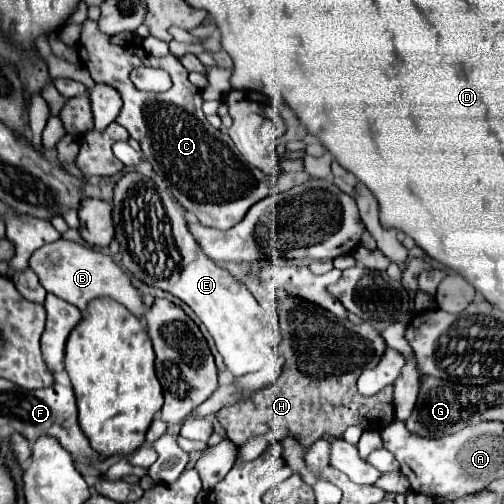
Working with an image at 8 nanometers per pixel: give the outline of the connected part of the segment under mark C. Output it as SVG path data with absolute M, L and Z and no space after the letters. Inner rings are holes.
M87 20L83 24L79 44L85 50L85 64L91 78L95 82L113 86L123 98L123 108L115 122L121 124L129 132L129 136L141 144L145 160L165 180L167 188L173 192L179 204L191 210L201 224L227 230L235 226L247 214L247 210L263 198L263 194L267 196L273 192L285 192L312 179L306 172L299 171L282 173L273 182L257 168L253 168L235 148L229 134L223 134L221 130L213 128L207 122L201 110L203 106L201 90L187 80L187 70L173 54L155 58L151 54L143 54L141 48L141 58L139 58L137 54L133 54L131 48L111 44L109 36L103 34L97 22L93 20ZM139 64L167 70L173 80L173 86L161 94L137 90L129 74ZM259 188L261 196L255 196L259 194Z

